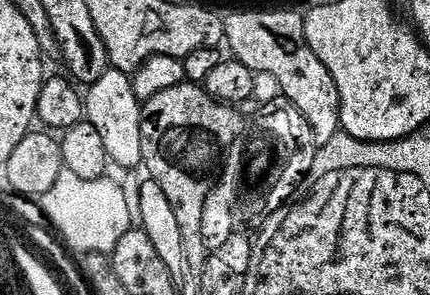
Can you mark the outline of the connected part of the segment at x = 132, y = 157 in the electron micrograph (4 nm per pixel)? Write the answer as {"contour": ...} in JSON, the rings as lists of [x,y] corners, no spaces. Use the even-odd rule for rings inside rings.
{"contour":[[[109,68],[98,81],[89,85],[83,99],[85,119],[90,122],[104,143],[107,159],[126,170],[142,166],[140,120],[141,99],[135,96],[133,79],[119,70]]]}

